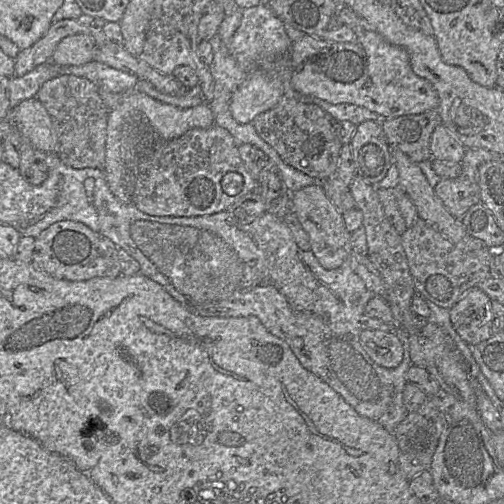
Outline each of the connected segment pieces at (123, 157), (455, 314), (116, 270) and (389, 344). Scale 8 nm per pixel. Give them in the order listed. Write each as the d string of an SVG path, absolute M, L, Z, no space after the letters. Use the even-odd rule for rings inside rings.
M136 89L123 93L116 107L108 113L103 172L109 189L121 202L133 202L134 175L129 168L130 141L126 139L132 131L143 128L144 134L153 132L159 140L169 141L193 128L209 128L213 124L213 113L207 103L202 102L190 108L178 108L155 100Z
M477 286L469 289L450 309L450 321L457 335L469 346L492 336L492 300Z
M58 221L35 237L31 264L56 279L85 281L95 277L115 278L121 274L118 248L110 239L79 221Z
M364 329L360 342L370 358L382 367L395 368L403 359L403 344L394 333Z

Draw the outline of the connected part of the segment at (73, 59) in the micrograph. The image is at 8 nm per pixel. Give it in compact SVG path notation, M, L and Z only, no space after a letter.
M86 34L63 38L57 45L51 61L58 66L80 66L93 60L94 39Z

